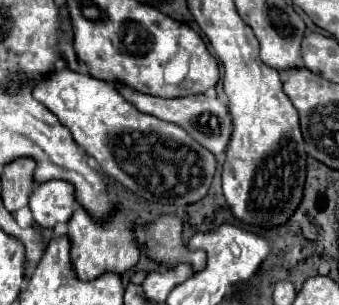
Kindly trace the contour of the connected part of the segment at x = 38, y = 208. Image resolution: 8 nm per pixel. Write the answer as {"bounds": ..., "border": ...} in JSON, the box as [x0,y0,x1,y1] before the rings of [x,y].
{"bounds":[29,181,75,229],"border":[[[45,181],[35,187],[29,199],[33,219],[45,229],[53,229],[57,223],[67,223],[75,205],[75,187],[69,181]]]}

